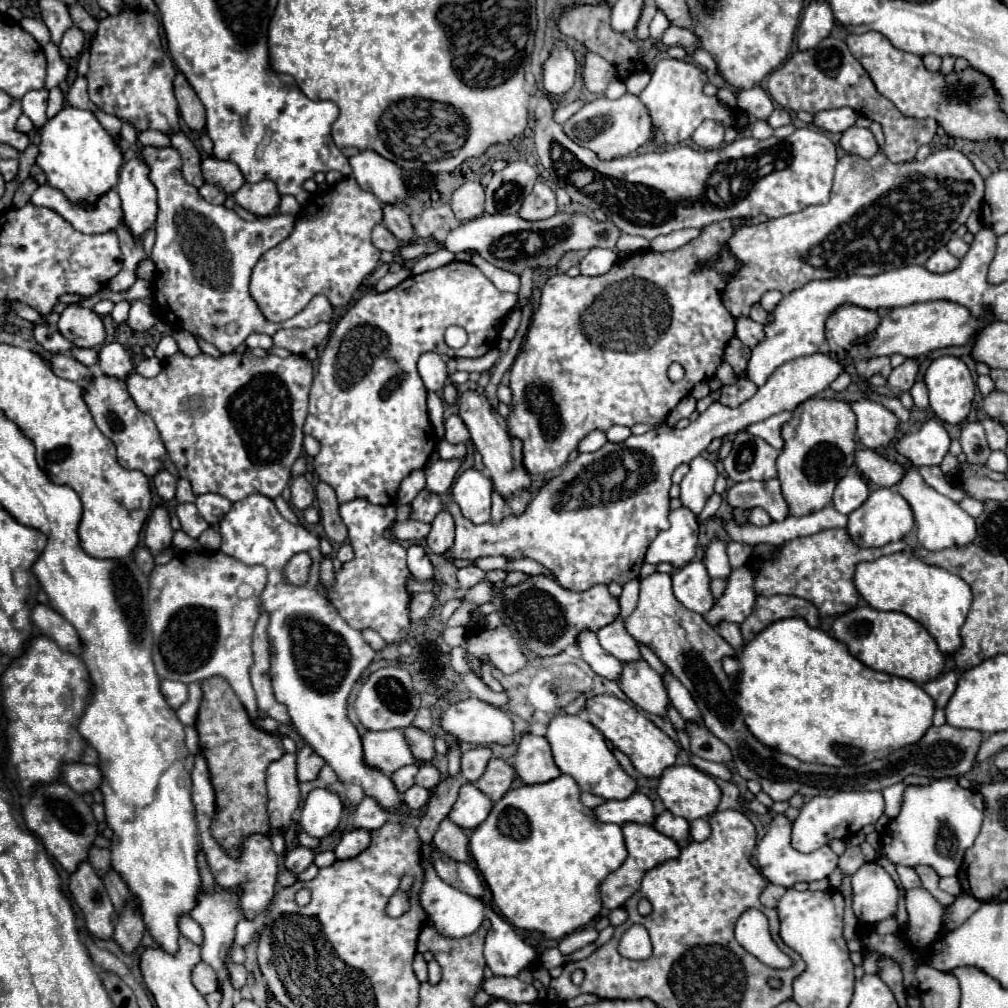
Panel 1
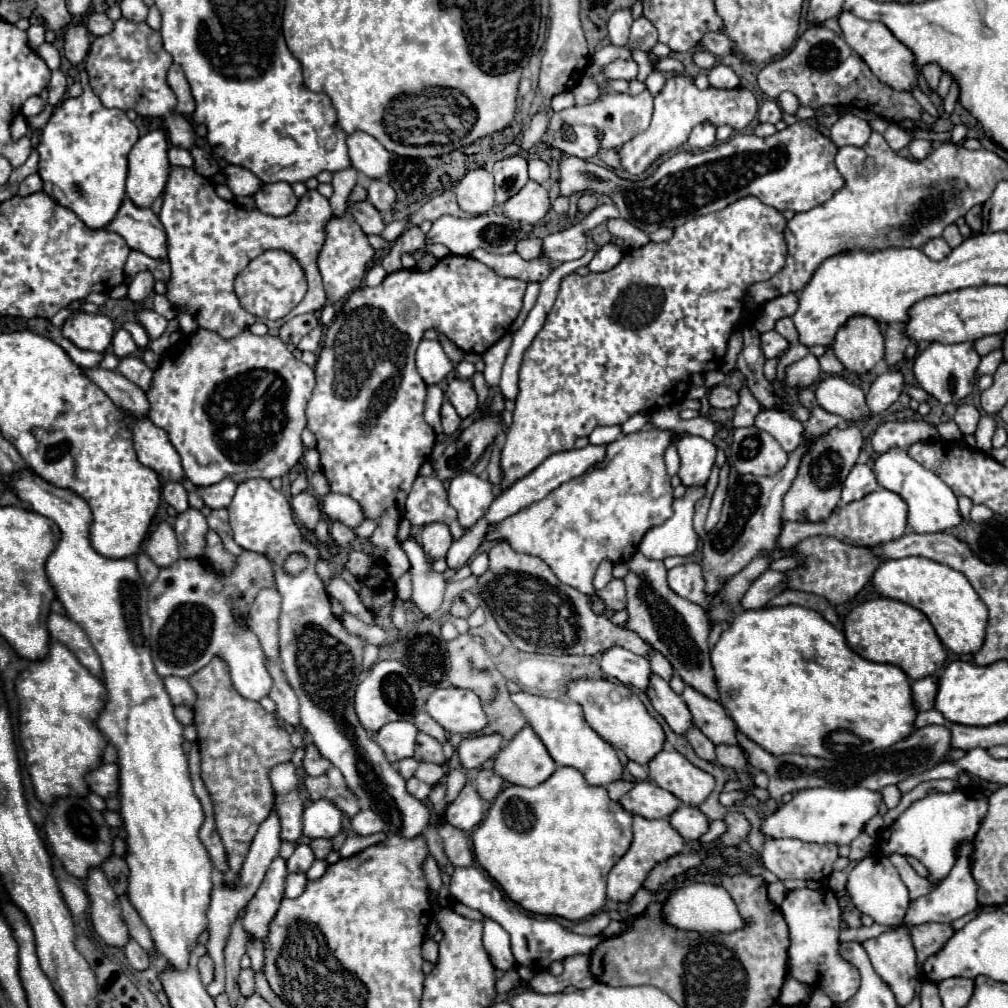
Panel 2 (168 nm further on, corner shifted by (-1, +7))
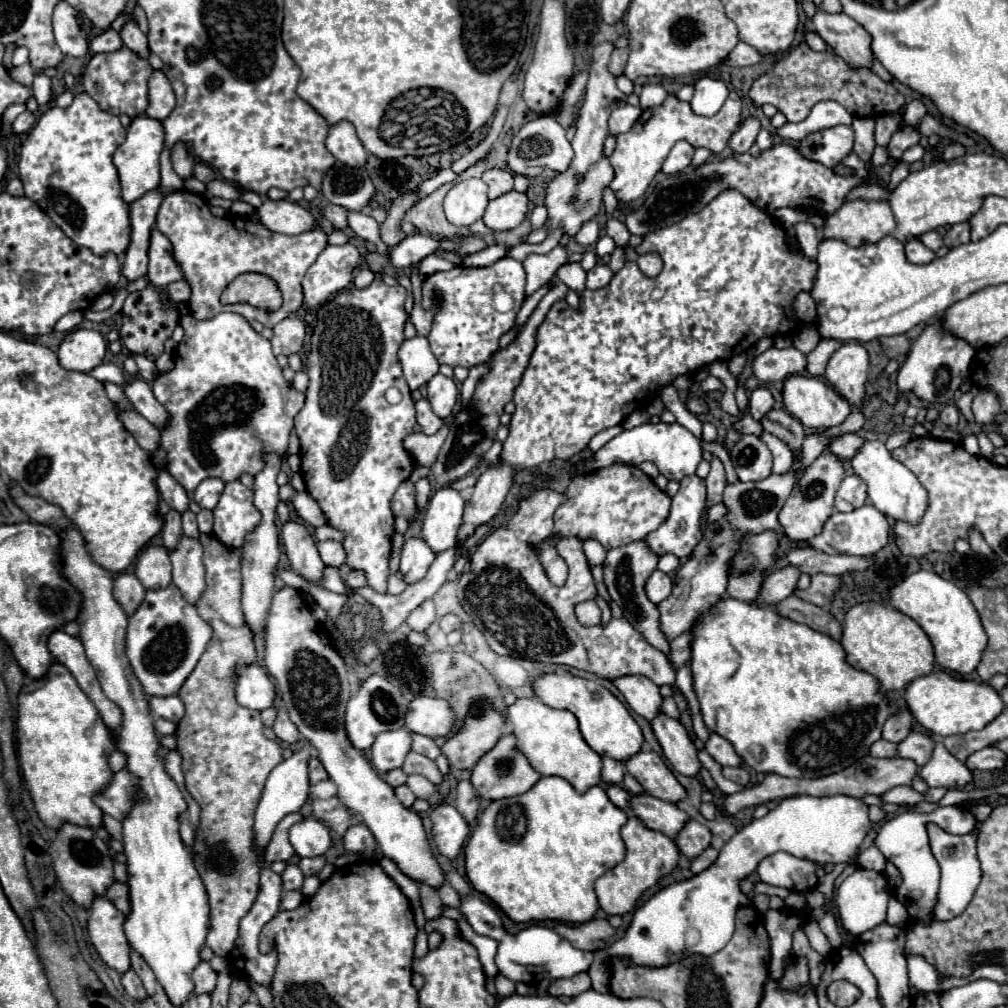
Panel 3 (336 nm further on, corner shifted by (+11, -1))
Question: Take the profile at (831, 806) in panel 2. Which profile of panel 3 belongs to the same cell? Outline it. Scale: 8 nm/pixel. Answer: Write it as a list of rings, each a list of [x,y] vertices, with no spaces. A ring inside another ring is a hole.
[[[791,796],[781,800],[777,808],[765,814],[759,820],[753,820],[745,828],[741,828],[721,850],[717,856],[717,864],[707,868],[705,872],[675,882],[655,896],[651,896],[643,906],[639,906],[633,914],[633,922],[627,928],[625,936],[611,944],[605,950],[595,952],[595,960],[589,968],[589,976],[593,980],[593,990],[601,994],[609,994],[609,960],[611,958],[627,958],[633,966],[661,968],[677,962],[673,956],[711,956],[719,952],[733,936],[735,930],[735,914],[737,908],[753,906],[753,900],[741,892],[741,882],[755,872],[757,864],[775,854],[787,852],[795,858],[805,858],[823,864],[853,864],[857,860],[857,850],[871,830],[871,822],[867,816],[867,806],[859,798],[851,796]],[[689,930],[695,930],[695,942],[687,940]]]

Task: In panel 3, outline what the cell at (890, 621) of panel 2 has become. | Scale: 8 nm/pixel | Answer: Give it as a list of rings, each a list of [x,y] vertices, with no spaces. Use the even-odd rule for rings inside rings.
[[[877,602],[857,604],[847,612],[841,646],[847,652],[847,662],[875,676],[883,690],[903,690],[915,678],[929,674],[935,664],[933,644],[923,628],[893,606]]]

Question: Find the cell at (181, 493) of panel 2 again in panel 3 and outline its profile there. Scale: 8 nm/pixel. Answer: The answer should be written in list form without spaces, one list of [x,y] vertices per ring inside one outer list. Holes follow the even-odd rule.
[[[169,510],[169,514],[165,516],[165,526],[163,526],[163,546],[173,552],[173,548],[177,546],[177,540],[181,540],[183,530],[181,530],[181,514],[175,510]]]

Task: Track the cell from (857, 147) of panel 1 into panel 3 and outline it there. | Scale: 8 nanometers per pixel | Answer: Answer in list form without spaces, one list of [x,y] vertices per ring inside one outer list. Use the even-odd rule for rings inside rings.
[[[837,124],[825,132],[811,132],[797,144],[797,152],[807,160],[815,160],[827,168],[833,168],[853,150],[853,130]]]

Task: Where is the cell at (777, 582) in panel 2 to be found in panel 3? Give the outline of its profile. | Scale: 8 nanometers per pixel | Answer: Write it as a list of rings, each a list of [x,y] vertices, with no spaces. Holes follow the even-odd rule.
[[[785,566],[781,570],[771,572],[765,578],[757,604],[765,606],[765,604],[777,604],[777,602],[785,600],[787,596],[791,596],[795,592],[799,576],[801,576],[801,570],[797,566]]]

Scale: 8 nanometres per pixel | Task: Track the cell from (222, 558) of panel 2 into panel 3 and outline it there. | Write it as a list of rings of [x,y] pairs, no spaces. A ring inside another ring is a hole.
[[[201,534],[199,542],[203,546],[207,590],[195,608],[213,628],[213,638],[181,686],[179,698],[185,704],[185,716],[177,724],[175,738],[177,752],[183,758],[185,788],[201,806],[201,820],[189,852],[209,894],[211,930],[205,944],[217,956],[227,956],[235,946],[239,920],[249,912],[259,892],[263,856],[257,860],[253,814],[269,772],[283,762],[283,750],[277,740],[265,736],[259,712],[243,708],[235,700],[237,668],[253,664],[257,658],[253,632],[245,624],[241,610],[241,556],[235,548],[221,544],[213,534]]]

